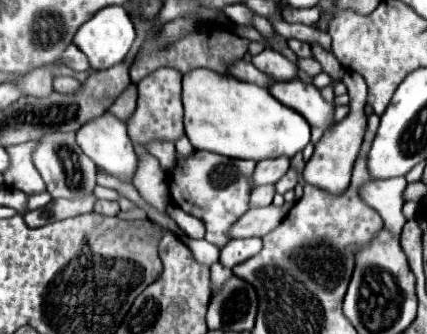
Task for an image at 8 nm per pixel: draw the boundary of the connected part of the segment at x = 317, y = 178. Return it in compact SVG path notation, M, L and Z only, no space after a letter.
M347 71L343 75L343 83L349 89L349 115L341 121L337 121L329 131L323 133L323 137L319 139L319 143L315 145L315 153L313 157L307 161L305 171L303 171L303 179L309 185L315 185L323 191L329 193L343 193L349 187L349 179L351 179L351 169L353 163L357 159L359 147L363 143L363 135L365 135L365 127L367 127L367 115L365 115L365 103L367 103L367 85L365 79L359 73Z

